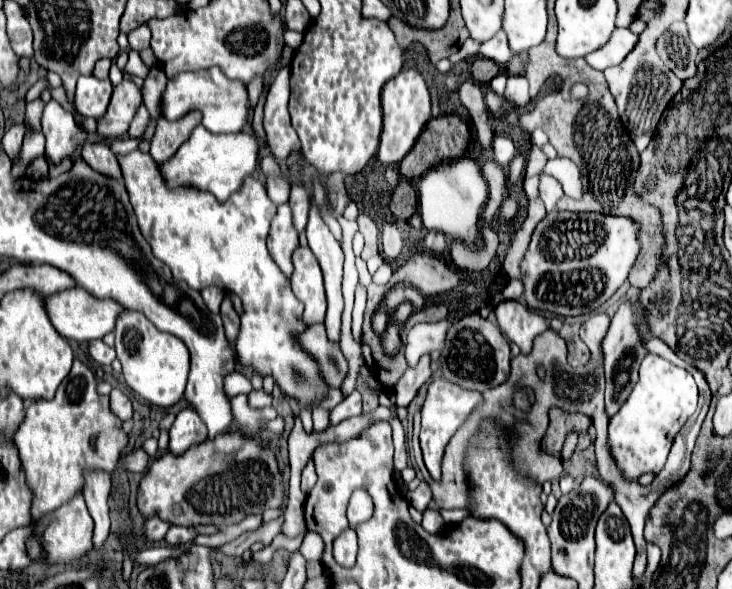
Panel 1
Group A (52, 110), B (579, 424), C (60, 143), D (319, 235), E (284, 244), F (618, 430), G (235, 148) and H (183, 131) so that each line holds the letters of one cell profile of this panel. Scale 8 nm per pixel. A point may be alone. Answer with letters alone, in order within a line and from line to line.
A C
B
D
E
F
G
H

